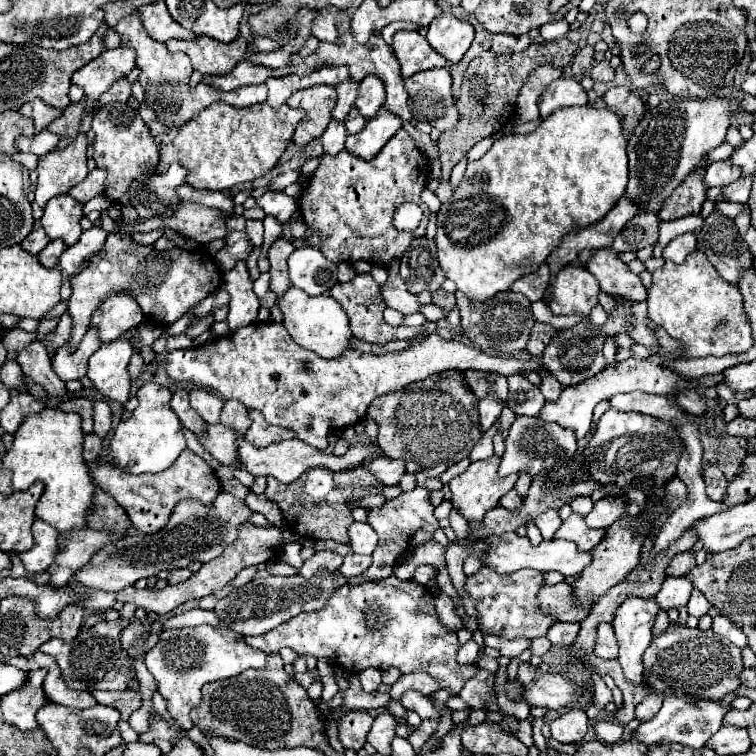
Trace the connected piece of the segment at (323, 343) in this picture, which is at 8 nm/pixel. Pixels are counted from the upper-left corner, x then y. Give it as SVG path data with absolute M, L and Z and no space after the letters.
M290 287L290 291L286 291L286 295L280 297L280 309L284 313L282 323L298 345L302 345L326 359L336 359L346 349L350 349L350 341L354 335L348 327L348 317L342 311L340 303L336 303L330 295L310 297L302 289Z

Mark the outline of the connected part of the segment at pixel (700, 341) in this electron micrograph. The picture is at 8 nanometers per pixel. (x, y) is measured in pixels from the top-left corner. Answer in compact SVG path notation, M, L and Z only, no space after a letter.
M692 251L680 265L666 261L652 277L654 281L648 289L648 317L662 325L672 339L684 343L686 359L744 353L754 345L740 289L726 283L702 251Z

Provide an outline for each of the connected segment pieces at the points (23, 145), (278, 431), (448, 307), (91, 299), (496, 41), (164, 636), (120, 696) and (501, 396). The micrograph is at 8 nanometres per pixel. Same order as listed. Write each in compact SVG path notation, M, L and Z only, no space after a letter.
M44 129L44 131L40 131L32 137L20 137L18 139L18 149L20 151L30 151L30 153L42 157L42 155L50 153L56 147L58 139L60 139L60 135L54 135L48 129Z
M250 411L250 419L252 419L252 425L246 433L246 439L250 443L254 443L254 447L268 447L270 443L296 437L296 433L290 431L290 429L270 425L260 411Z
M438 289L432 293L432 305L440 307L444 311L444 315L448 315L456 307L456 297L454 297L454 293Z
M116 233L108 235L102 251L94 255L88 267L74 275L70 283L72 297L68 301L68 311L72 315L72 335L68 343L74 349L88 331L90 315L110 295L128 291L148 319L158 325L170 325L188 313L188 309L196 307L204 297L214 293L222 285L222 273L206 251L188 251L180 247L170 251L154 251L152 245L144 247L132 241L128 233Z
M492 35L494 53L518 53L530 43L528 35Z
M220 621L218 627L198 625L182 629L166 629L160 633L160 641L146 653L146 667L158 681L158 691L168 701L170 715L188 731L194 727L190 711L200 707L202 685L234 677L246 669L262 669L266 665L266 653L244 643L244 637L232 631Z
M94 691L92 693L100 705L110 705L120 711L122 719L128 719L136 709L140 709L142 699L138 691Z
M466 371L466 381L472 387L474 395L478 399L484 399L488 393L494 393L498 401L506 401L508 397L508 383L504 375L498 373L488 373L488 371Z

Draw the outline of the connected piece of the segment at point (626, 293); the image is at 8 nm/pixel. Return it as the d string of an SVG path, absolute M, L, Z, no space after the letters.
M594 249L586 261L586 269L598 279L604 293L620 295L628 301L646 301L646 289L640 277L628 269L614 249Z

